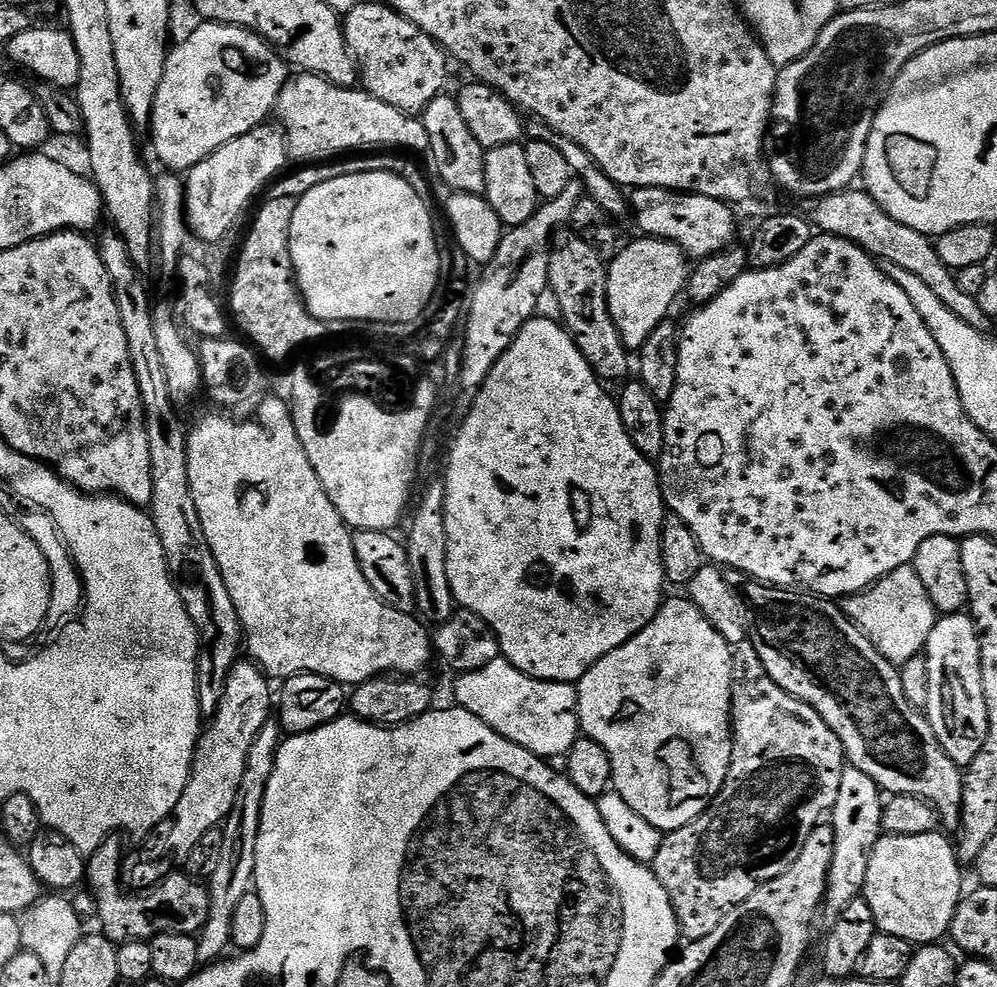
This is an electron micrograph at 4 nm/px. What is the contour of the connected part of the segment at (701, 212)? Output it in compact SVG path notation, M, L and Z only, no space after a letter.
M638 188L631 193L630 204L637 208L636 222L644 234L651 234L661 240L669 240L687 252L689 257L703 258L710 254L718 254L723 248L729 247L736 236L736 216L731 207L723 200L706 198L686 192L672 192L668 188Z

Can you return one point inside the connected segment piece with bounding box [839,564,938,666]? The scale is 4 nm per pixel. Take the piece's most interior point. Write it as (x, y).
(896, 613)

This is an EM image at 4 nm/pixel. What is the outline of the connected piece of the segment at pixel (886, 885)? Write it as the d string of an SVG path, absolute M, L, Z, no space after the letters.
M937 830L917 836L881 835L880 841L874 846L874 854L870 854L870 870L866 870L862 893L870 910L874 910L876 926L880 932L894 934L894 938L902 938L913 946L943 941L951 933L952 919L965 895L966 887L953 841L948 841L943 834L943 831Z

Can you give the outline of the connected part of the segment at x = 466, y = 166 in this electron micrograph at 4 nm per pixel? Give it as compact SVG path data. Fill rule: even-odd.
M442 94L426 106L422 114L426 134L430 145L430 153L436 159L436 168L440 176L449 184L452 192L469 192L475 196L487 193L485 149L470 132L466 118L462 116L460 101L455 95Z

